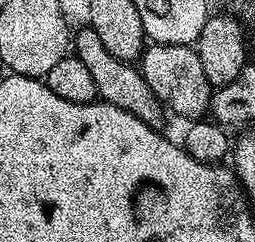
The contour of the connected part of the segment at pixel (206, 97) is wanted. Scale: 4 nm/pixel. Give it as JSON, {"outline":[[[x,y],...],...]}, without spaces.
{"outline":[[[150,43],[141,55],[139,67],[158,102],[168,111],[170,108],[175,115],[182,116],[185,122],[202,119],[210,111],[215,89],[207,82],[207,74],[203,74],[203,62],[199,62],[196,47]]]}

